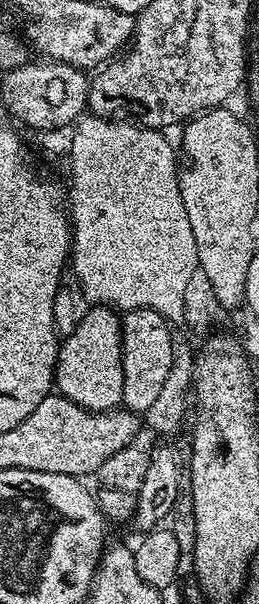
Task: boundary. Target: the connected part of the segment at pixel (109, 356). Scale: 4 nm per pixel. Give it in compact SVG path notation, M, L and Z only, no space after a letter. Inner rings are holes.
M93 306L78 322L57 350L55 388L60 395L83 406L88 412L107 412L123 401L123 362L121 361L122 317L112 307Z

